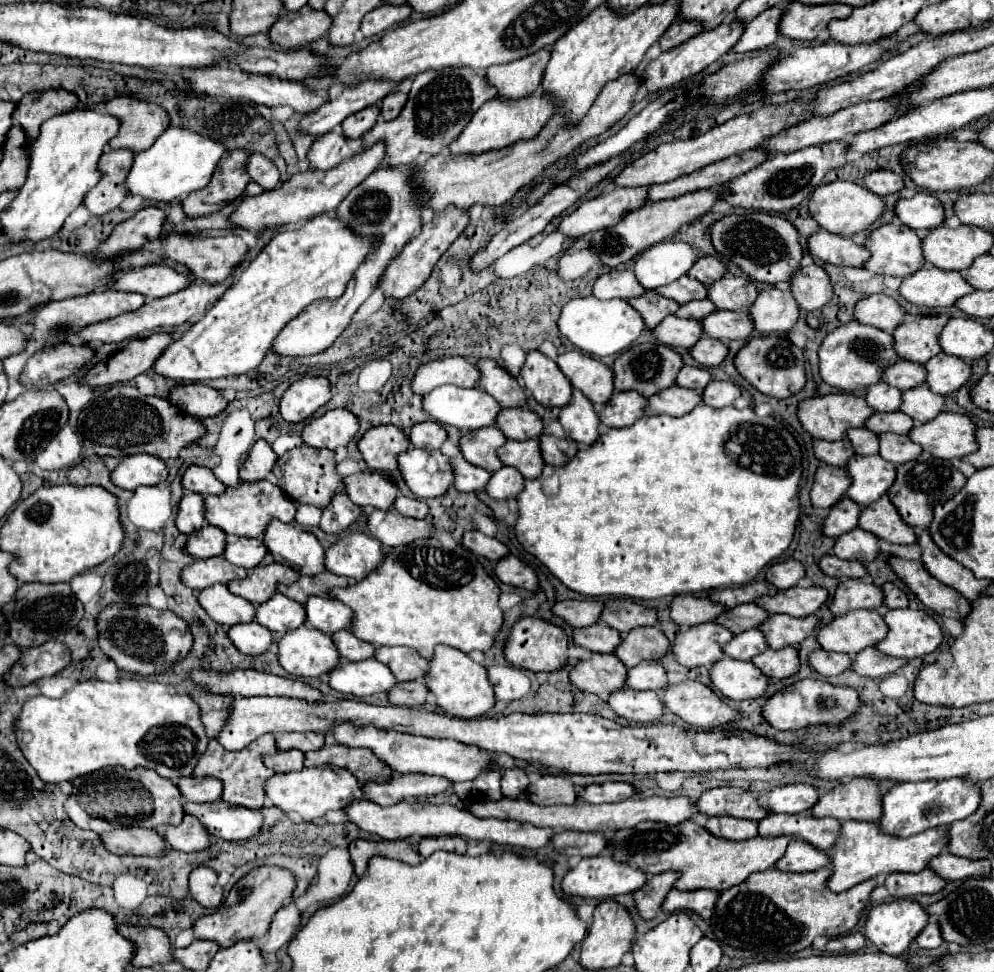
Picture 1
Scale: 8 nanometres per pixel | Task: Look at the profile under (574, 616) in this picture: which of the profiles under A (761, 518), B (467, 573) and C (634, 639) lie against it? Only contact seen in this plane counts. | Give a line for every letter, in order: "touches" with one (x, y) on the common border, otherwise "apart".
A: touches (594, 597)
B: apart
C: apart

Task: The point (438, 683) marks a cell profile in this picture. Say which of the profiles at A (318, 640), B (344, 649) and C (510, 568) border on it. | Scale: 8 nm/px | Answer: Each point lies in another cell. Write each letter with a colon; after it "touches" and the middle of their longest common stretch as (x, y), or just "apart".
A: apart
B: apart
C: apart

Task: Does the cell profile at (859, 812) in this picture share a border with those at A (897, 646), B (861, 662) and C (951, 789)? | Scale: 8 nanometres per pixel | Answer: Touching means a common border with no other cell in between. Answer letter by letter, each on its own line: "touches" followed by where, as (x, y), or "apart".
A: apart
B: apart
C: touches (882, 808)

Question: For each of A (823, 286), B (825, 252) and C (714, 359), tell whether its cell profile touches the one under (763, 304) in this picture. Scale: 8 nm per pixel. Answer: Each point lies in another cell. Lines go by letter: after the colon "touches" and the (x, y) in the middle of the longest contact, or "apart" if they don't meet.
A: touches (795, 299)
B: apart
C: apart

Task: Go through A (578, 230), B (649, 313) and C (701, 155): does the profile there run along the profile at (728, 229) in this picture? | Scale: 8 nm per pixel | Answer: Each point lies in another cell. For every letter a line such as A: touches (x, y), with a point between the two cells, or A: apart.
A: apart
B: apart
C: apart

